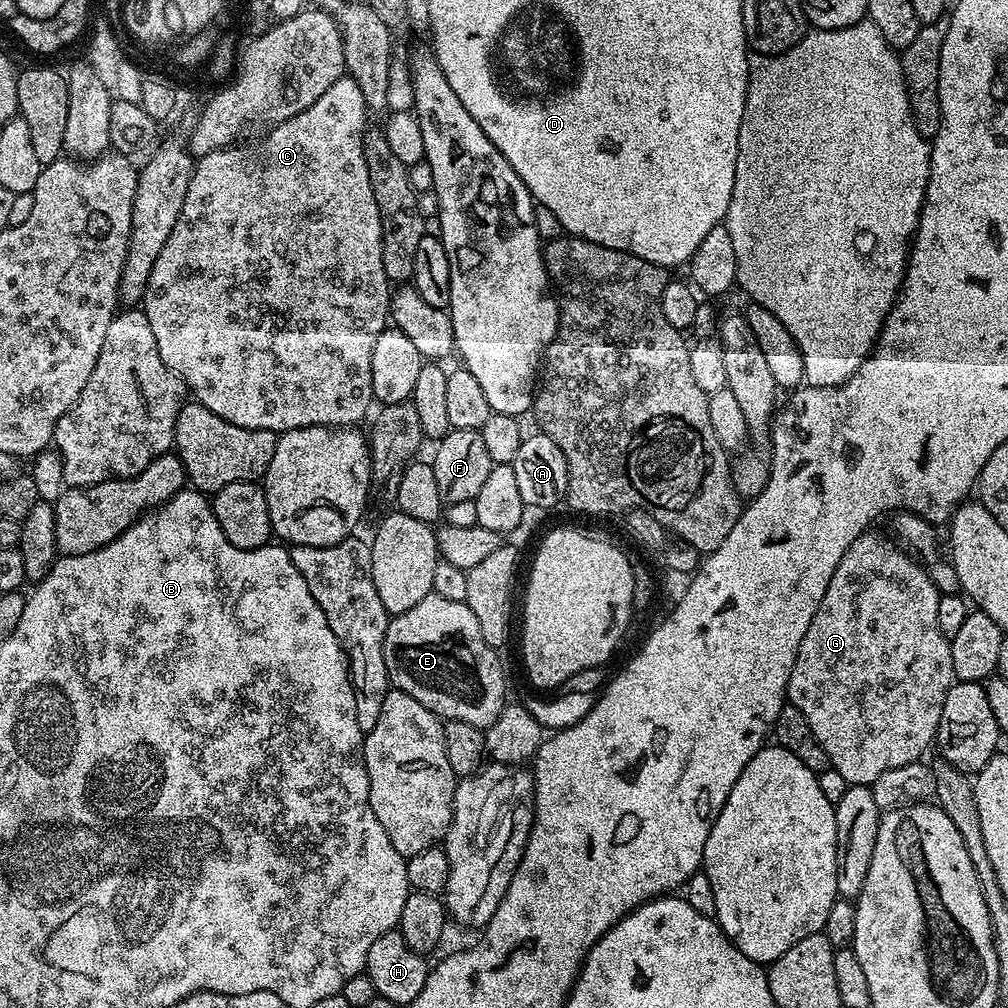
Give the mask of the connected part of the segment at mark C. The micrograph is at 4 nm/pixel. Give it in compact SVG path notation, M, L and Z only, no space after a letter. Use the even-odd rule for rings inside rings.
M341 78L334 82L334 86L330 86L330 90L326 90L326 94L317 98L308 111L299 112L294 118L275 125L267 133L269 136L265 140L260 140L257 144L250 145L249 148L240 148L241 146L215 148L214 151L208 152L195 161L190 186L186 190L186 202L182 202L182 214L178 214L178 222L174 222L174 230L170 230L170 238L166 238L166 246L162 246L162 250L148 275L148 285L144 291L142 310L150 322L150 330L154 330L154 342L158 342L158 354L162 354L164 365L175 376L179 376L183 380L185 389L191 395L192 392L196 395L193 396L195 403L206 406L206 410L214 410L214 414L218 414L218 418L226 418L226 422L234 422L234 426L242 426L250 430L270 430L277 434L306 426L351 428L359 425L359 420L368 411L370 411L369 413L373 411L374 397L372 395L372 379L370 378L370 361L374 358L374 342L378 342L378 334L384 332L390 320L390 282L386 278L386 270L382 270L382 222L380 221L378 202L374 202L374 190L370 186L370 174L366 170L364 137L366 125L369 123L369 121L367 122L368 119L370 119L370 113L368 107L364 105L362 90L358 90L358 82L354 82L351 78Z

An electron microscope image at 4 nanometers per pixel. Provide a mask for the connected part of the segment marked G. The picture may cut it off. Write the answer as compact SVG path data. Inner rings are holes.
M869 530L862 533L854 542L854 546L850 546L846 554L842 554L842 562L838 562L838 570L834 570L834 578L830 578L830 586L826 586L826 594L822 594L822 602L802 638L802 646L798 646L798 658L790 674L786 697L787 703L799 710L806 722L810 722L810 730L814 738L818 738L830 767L838 770L838 774L842 774L842 778L846 778L850 786L871 786L878 774L886 774L886 770L898 770L898 766L917 763L923 757L920 755L928 747L933 747L942 718L942 702L946 702L946 694L956 680L949 637L944 636L942 630L938 630L938 602L942 594L937 590L936 583L925 569L923 572L904 553L907 551L903 547L897 546L891 539L888 541L884 536L875 536L874 532Z

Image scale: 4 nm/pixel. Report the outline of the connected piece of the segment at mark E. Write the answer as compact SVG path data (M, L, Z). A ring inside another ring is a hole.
M432 591L422 598L418 606L410 606L402 614L391 617L388 621L386 638L384 639L384 657L388 671L388 683L397 692L410 694L410 698L418 698L426 710L430 710L441 721L457 720L470 726L487 730L504 709L504 668L500 665L497 649L490 647L482 638L482 630L478 630L478 618L474 618L474 610L464 602L450 602L450 598L442 598Z

